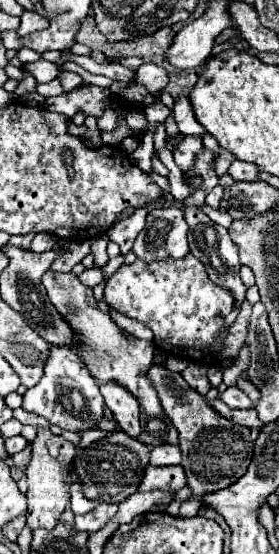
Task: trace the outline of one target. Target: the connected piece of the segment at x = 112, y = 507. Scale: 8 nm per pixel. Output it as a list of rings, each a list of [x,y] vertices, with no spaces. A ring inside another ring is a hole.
[[[100,503],[94,511],[90,511],[90,515],[82,515],[82,517],[78,515],[74,529],[94,533],[102,529],[116,515],[116,511],[118,511],[118,503]]]

